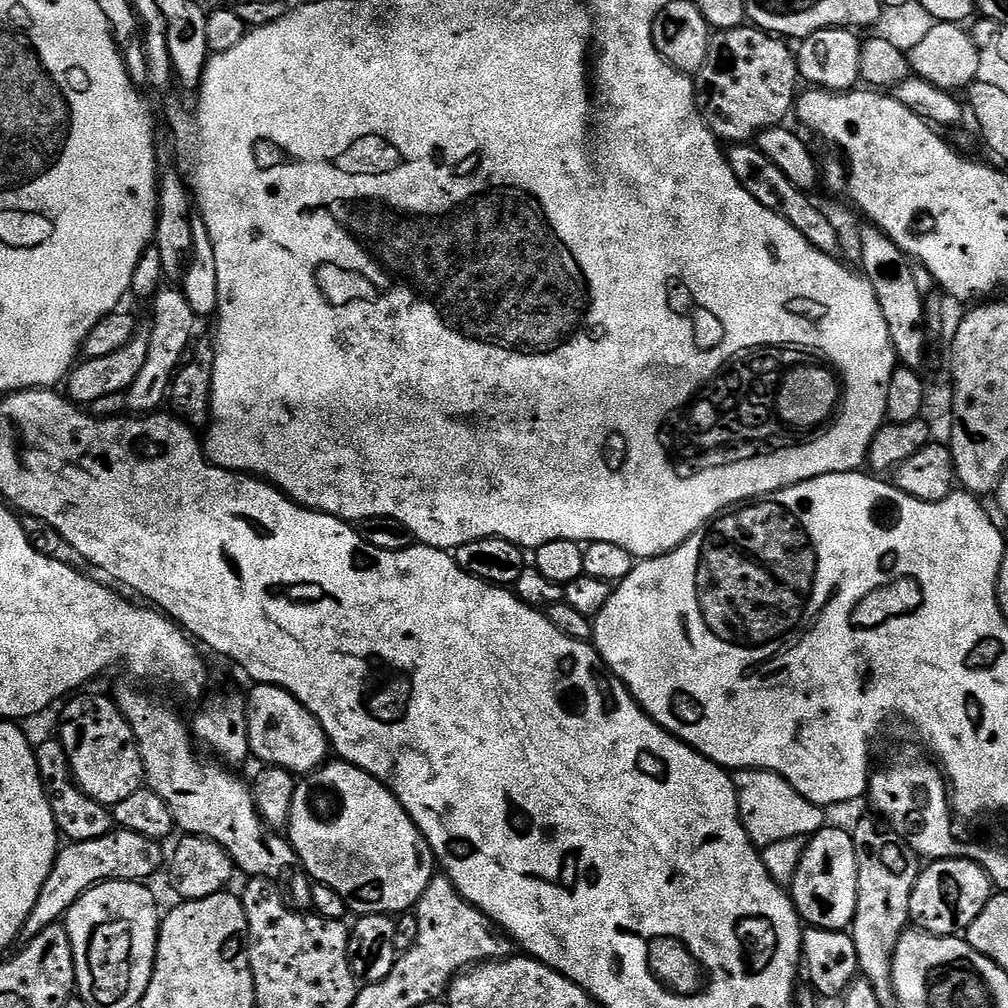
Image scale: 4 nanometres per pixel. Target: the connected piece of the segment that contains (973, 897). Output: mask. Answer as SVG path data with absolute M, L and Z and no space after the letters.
M934 860L921 867L914 890L910 894L909 921L919 931L935 936L960 936L982 914L986 902L994 895L992 879L969 860Z

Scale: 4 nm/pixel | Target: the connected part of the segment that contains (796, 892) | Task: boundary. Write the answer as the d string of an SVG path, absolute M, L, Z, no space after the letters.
M825 826L805 843L790 895L797 912L813 928L839 932L851 925L858 902L858 858L847 827Z

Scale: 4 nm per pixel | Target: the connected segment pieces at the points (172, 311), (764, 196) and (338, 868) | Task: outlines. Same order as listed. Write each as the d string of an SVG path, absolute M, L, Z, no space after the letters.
M164 286L151 301L152 329L146 332L148 349L146 350L146 366L142 366L138 378L128 387L128 406L136 414L152 414L165 407L170 396L172 377L176 375L190 345L193 343L192 331L196 328L198 317L183 291L176 286Z
M752 142L734 144L727 149L726 155L730 170L734 170L734 178L742 182L750 198L766 206L766 210L774 210L782 218L786 218L786 222L790 222L790 226L794 226L794 230L798 230L802 238L810 242L810 246L822 250L827 256L839 253L840 232L832 225L831 218L812 201L813 197L809 193L794 186L794 182L790 182L790 178L786 178L786 174L782 174L782 170L778 170L778 166L774 166L774 162L766 158L766 154L762 154L759 146Z
M325 763L316 771L307 773L297 783L286 829L288 843L309 877L337 892L347 902L349 913L357 917L392 916L415 909L434 875L432 847L408 811L381 780L376 780L369 772L355 768L353 764L332 763Z

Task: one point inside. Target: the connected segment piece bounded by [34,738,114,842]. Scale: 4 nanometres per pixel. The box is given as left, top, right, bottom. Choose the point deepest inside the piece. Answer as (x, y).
(81, 818)

